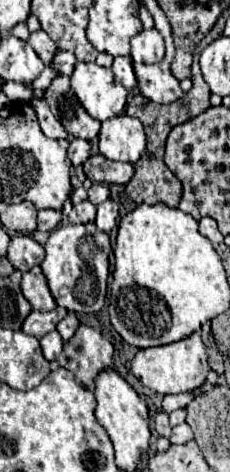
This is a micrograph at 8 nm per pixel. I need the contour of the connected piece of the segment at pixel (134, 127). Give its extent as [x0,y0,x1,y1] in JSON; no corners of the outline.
[99,114,145,164]

